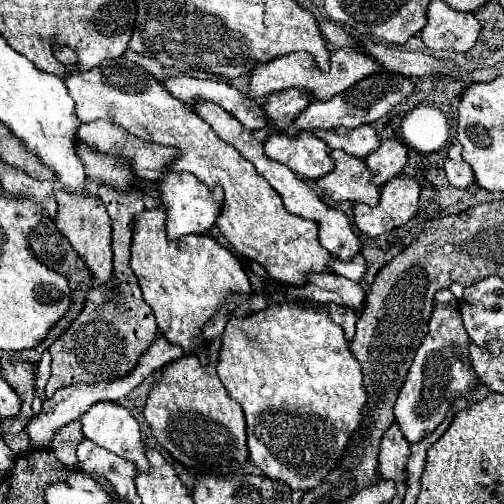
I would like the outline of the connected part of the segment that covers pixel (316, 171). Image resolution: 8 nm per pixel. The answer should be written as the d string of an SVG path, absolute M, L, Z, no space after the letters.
M301 130L295 136L283 132L269 136L265 140L265 154L307 180L317 180L333 168L327 144L309 130Z

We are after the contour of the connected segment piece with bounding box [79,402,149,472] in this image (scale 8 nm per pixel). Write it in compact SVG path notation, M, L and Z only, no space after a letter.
M99 402L95 406L91 406L81 418L83 424L83 434L87 440L95 442L97 446L129 460L135 464L137 472L147 472L149 470L149 462L145 458L145 444L141 440L141 432L139 432L139 424L137 420L129 414L129 410L125 410L123 406L115 404L115 402Z

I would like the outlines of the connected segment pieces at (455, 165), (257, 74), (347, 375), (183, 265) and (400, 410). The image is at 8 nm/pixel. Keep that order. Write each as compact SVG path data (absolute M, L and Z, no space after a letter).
M449 158L445 160L445 174L447 174L447 180L457 186L457 188L467 188L475 182L473 178L473 170L467 162L451 162Z
M339 48L339 50L331 52L331 72L327 72L327 74L317 70L315 60L307 52L293 52L293 54L273 58L269 62L257 62L255 68L249 72L249 96L261 98L261 96L269 96L273 92L299 88L299 90L307 90L313 96L313 100L329 100L331 96L345 92L361 78L375 74L375 72L379 72L379 64L375 60L371 60L367 54L355 52L351 48Z
M269 306L263 312L255 312L251 316L245 318L231 318L225 326L225 344L221 346L219 352L219 366L217 366L217 374L223 382L223 386L227 388L229 396L241 404L243 412L245 412L245 420L247 420L247 446L249 446L249 458L255 462L255 466L273 482L283 482L287 484L291 490L311 490L313 486L321 484L323 478L337 466L337 462L341 460L343 452L347 450L349 440L353 438L353 432L359 430L361 422L363 422L363 406L367 404L367 390L363 386L363 374L359 368L359 362L355 360L355 356L351 354L343 328L339 324L333 324L329 314L325 310L315 312L309 306L299 308L299 306Z
M159 208L145 210L135 218L131 268L139 278L143 298L153 308L163 336L171 344L181 346L185 354L195 354L203 364L209 362L207 340L201 340L207 320L225 306L231 294L243 294L247 298L253 294L243 264L215 238L195 234L177 240L165 238L165 214Z
M435 304L429 320L429 332L415 354L393 408L407 440L419 442L431 434L445 420L451 402L467 392L473 392L479 384L481 382L469 358L469 334L465 334L457 304Z

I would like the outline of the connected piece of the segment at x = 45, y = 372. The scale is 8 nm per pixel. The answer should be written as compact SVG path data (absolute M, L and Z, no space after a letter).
M46 350L40 362L38 363L37 368L37 380L36 380L36 397L39 397L43 402L46 400L45 398L45 387L47 381L51 374L51 362L52 358L48 350Z

